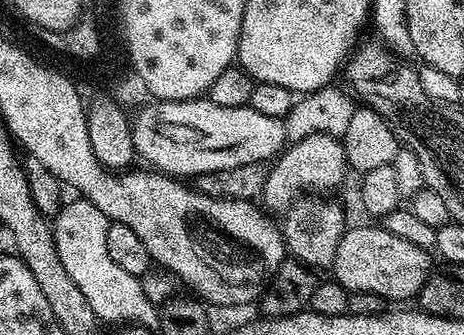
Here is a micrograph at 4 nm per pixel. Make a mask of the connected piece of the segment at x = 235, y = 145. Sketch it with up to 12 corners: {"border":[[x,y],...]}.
{"border":[[209,98],[150,102],[134,151],[197,178],[270,162],[283,121]]}

